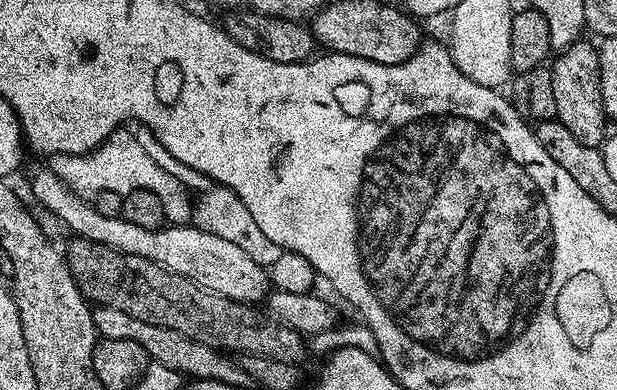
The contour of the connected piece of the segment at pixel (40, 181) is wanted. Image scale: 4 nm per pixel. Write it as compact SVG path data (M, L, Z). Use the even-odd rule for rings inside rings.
M47 165L40 166L32 174L28 186L40 206L45 206L62 225L77 238L94 240L94 244L106 244L128 256L142 256L178 276L186 276L194 284L235 302L260 304L265 301L270 290L270 279L265 267L259 266L250 256L246 256L235 244L222 240L210 232L200 231L194 225L171 226L165 224L159 230L138 228L125 218L102 216L91 201L75 194Z

